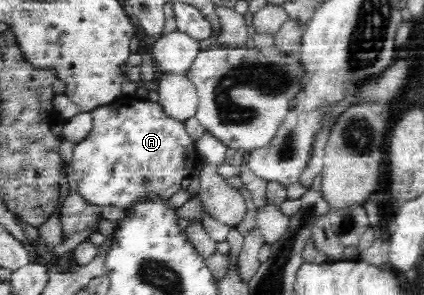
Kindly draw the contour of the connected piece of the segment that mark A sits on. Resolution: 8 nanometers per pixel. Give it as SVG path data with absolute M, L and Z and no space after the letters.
M122 95L113 104L95 108L91 114L91 130L85 139L73 146L70 162L78 183L77 191L87 203L99 208L111 205L127 209L145 196L170 199L196 170L199 156L194 141L185 131L183 122L166 114L161 103L140 99L135 95Z

